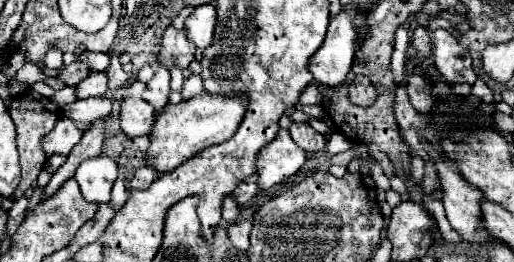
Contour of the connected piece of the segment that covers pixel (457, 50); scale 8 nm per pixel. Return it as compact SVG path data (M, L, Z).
M448 30L432 32L432 56L434 56L434 66L448 82L474 84L476 74L472 70L472 58L468 50L462 48Z

